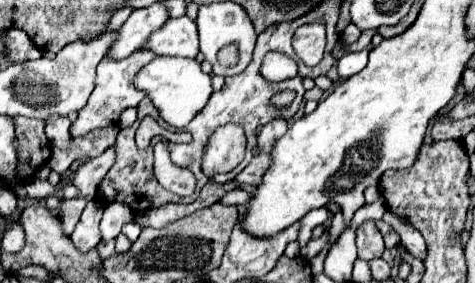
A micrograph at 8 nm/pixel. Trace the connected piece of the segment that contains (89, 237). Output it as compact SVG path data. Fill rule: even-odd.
M91 200L83 214L81 220L75 226L75 232L71 234L71 242L75 244L75 248L79 252L89 252L93 248L97 248L97 244L101 242L101 232L99 232L99 220L103 214L103 204L97 200Z

